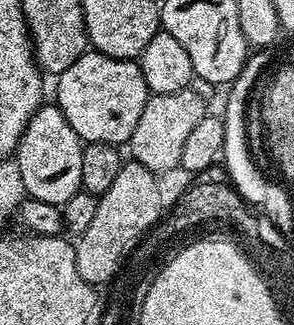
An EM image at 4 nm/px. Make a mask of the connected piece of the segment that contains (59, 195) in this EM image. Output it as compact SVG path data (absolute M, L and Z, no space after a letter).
M43 103L28 122L16 153L16 163L20 168L27 197L61 206L68 202L68 198L72 198L72 194L83 191L80 178L83 147L83 140L76 134L76 130L72 130L72 126L68 126L68 118L64 118L57 103Z

